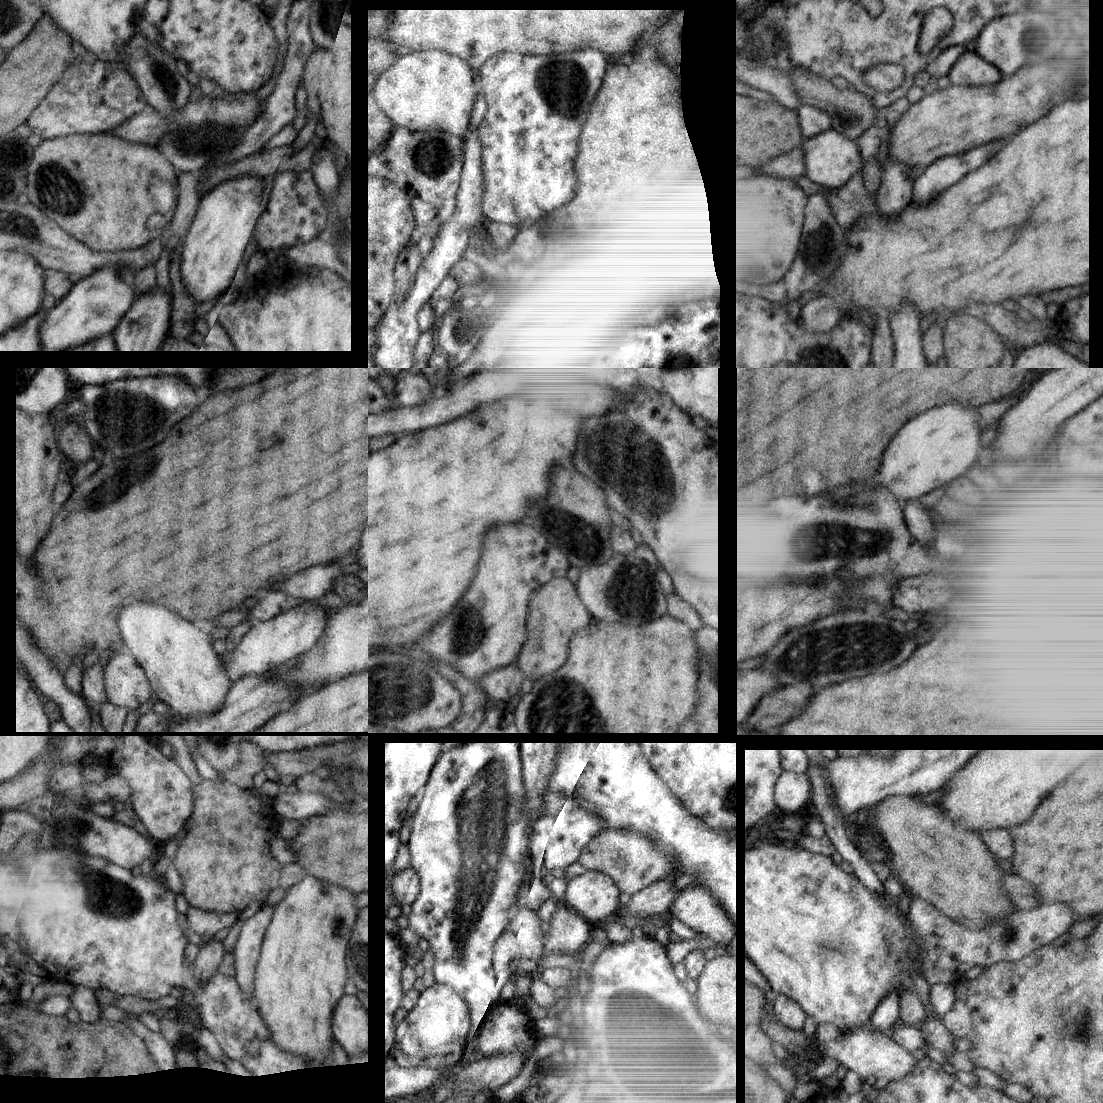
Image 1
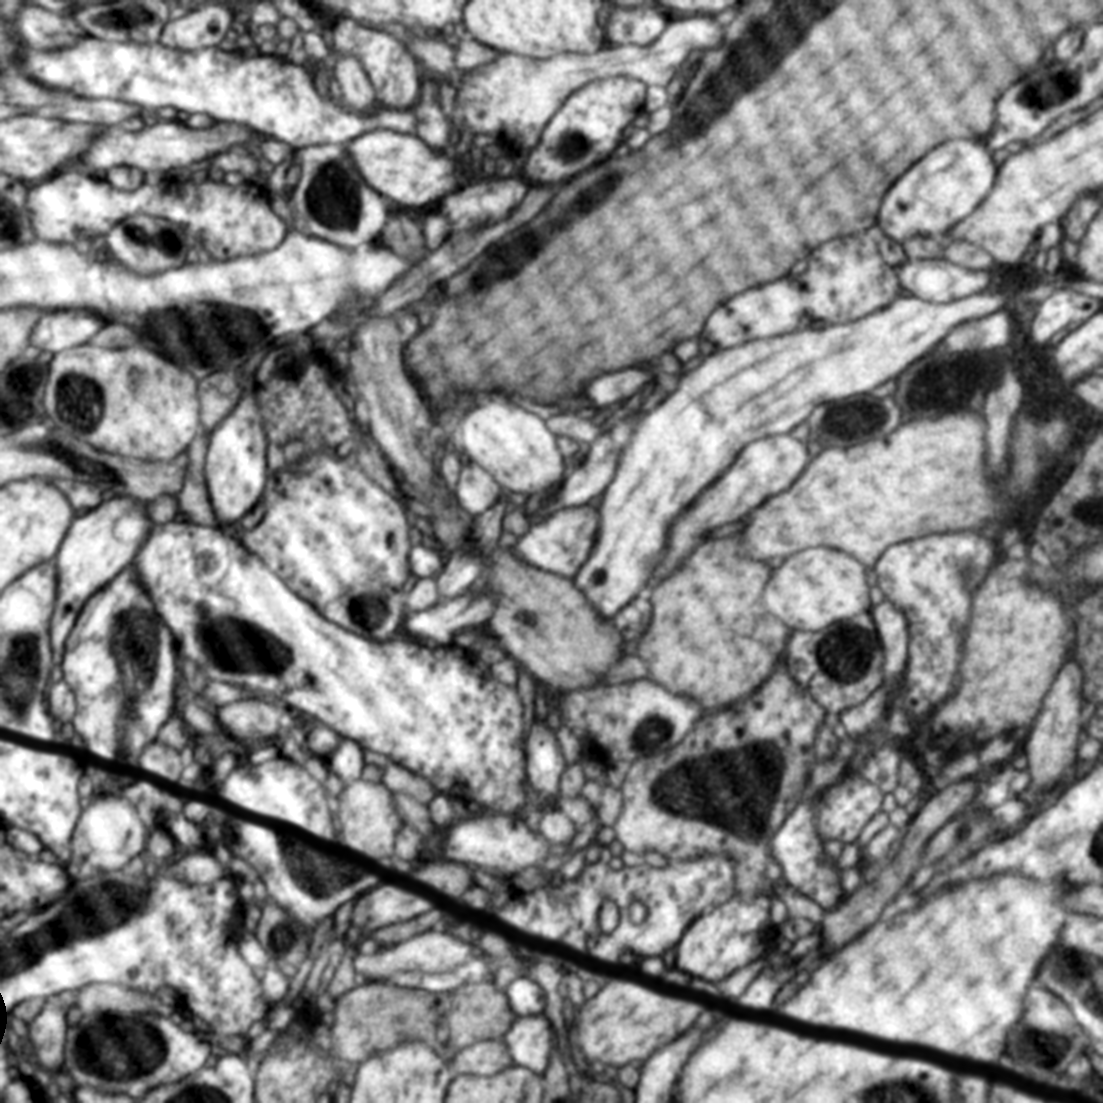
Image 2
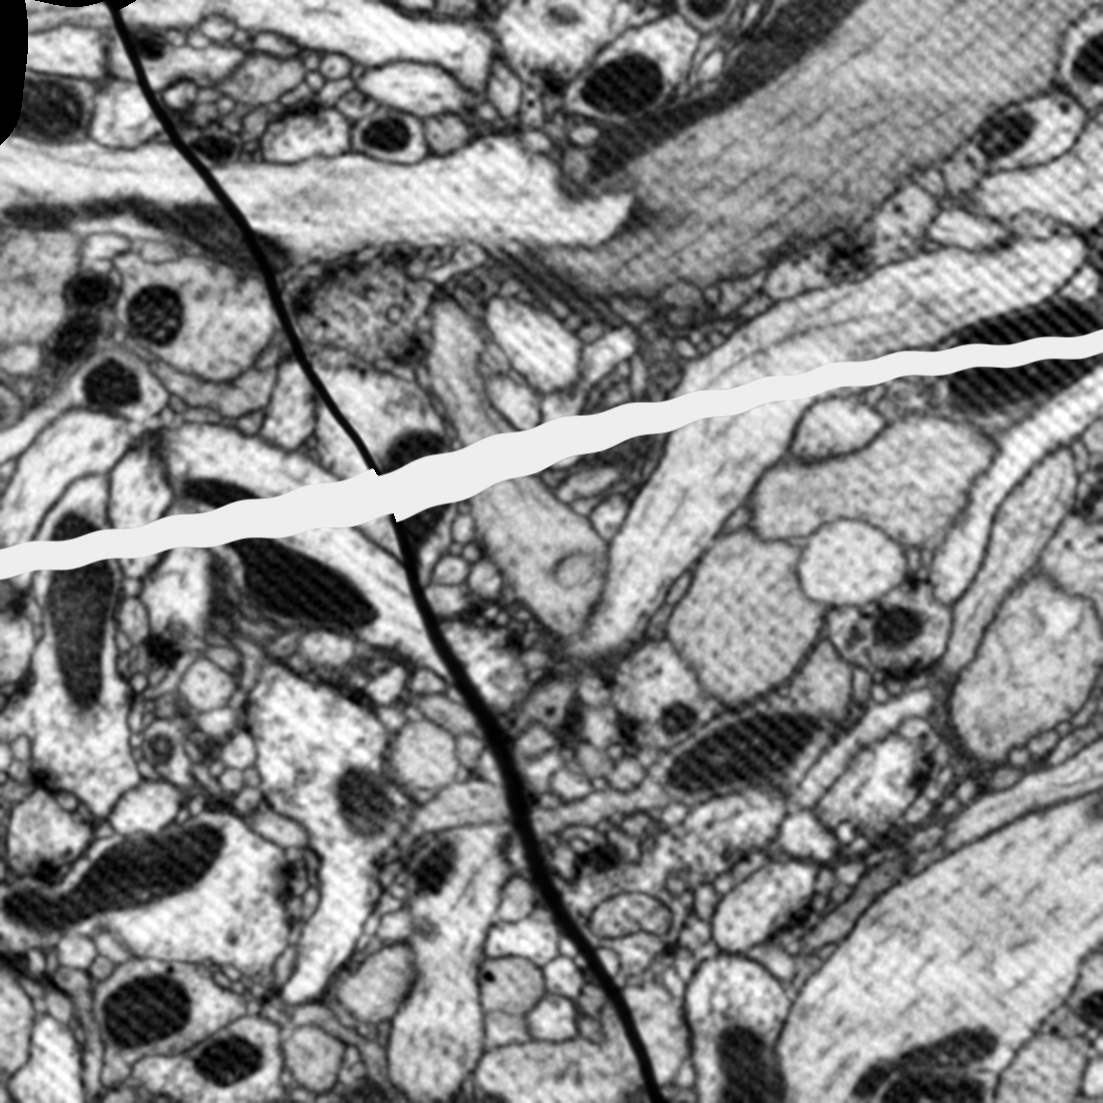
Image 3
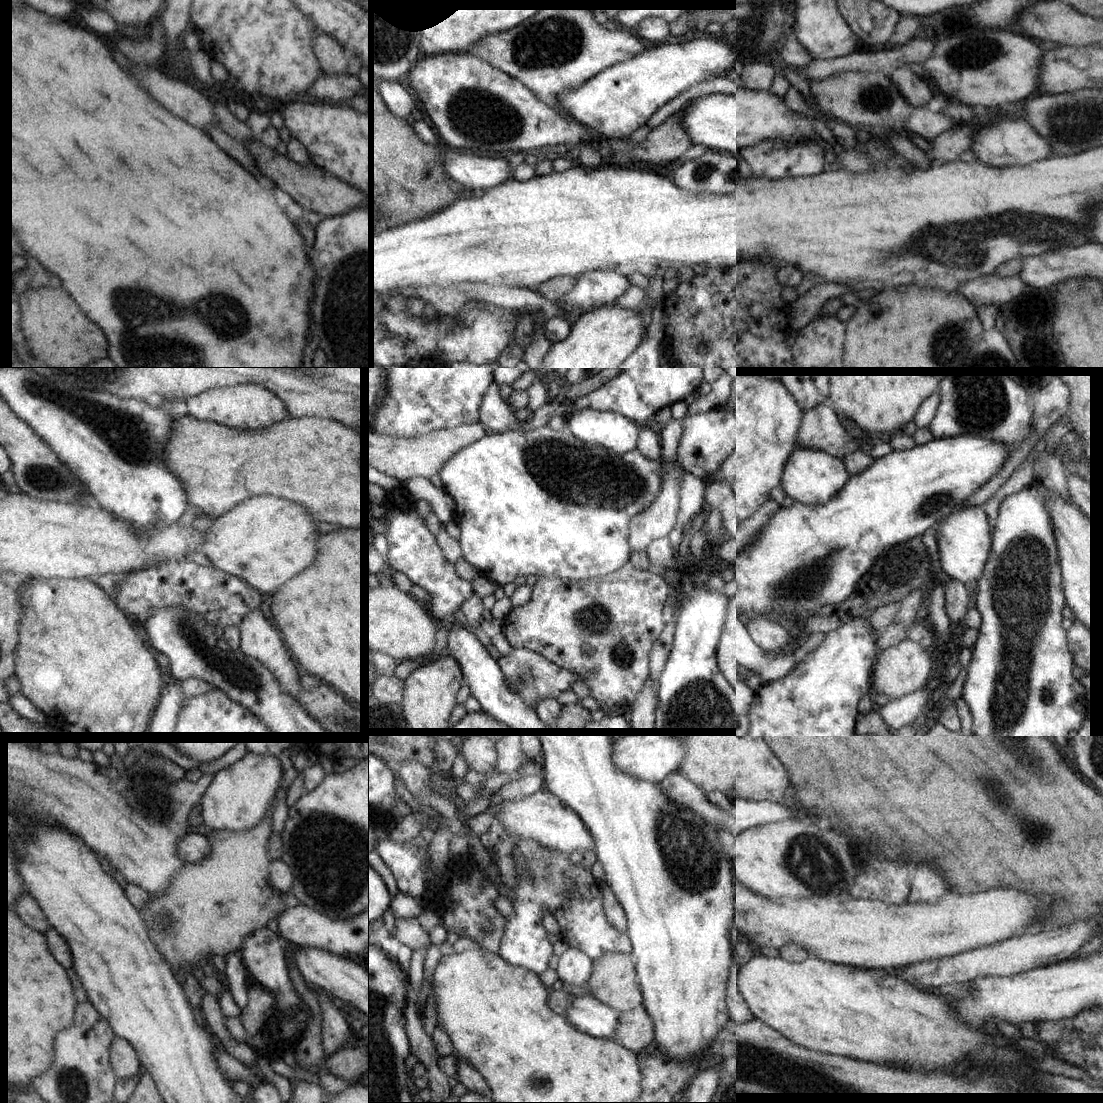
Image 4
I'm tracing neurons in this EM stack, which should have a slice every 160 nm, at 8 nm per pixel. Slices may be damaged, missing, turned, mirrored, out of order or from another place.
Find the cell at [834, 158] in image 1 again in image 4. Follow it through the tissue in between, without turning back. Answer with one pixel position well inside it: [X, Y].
[591, 1017]

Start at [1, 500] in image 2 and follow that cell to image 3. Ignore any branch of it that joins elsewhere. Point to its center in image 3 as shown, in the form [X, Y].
[83, 444]

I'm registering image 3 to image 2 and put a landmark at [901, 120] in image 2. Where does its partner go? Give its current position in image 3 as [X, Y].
[971, 82]

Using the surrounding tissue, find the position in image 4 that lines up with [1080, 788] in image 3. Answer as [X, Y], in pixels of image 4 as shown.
[32, 39]

